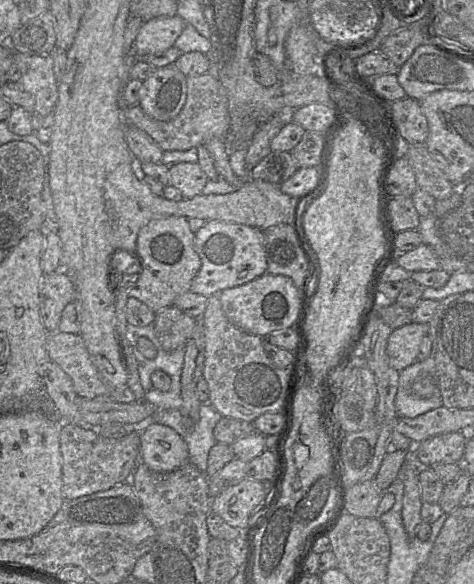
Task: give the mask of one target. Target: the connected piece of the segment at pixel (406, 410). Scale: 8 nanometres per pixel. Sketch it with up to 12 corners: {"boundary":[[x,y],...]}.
{"boundary":[[433,353],[400,371],[397,415],[416,418],[441,407],[441,395],[419,398],[412,384],[435,373]]}

